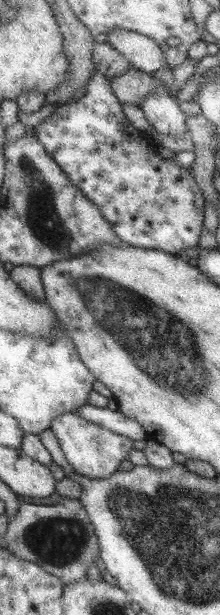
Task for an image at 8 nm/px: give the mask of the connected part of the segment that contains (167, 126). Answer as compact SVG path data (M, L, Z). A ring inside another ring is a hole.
M153 91L143 99L143 102L140 102L139 108L157 134L173 138L188 137L186 117L179 109L176 97L165 91Z

